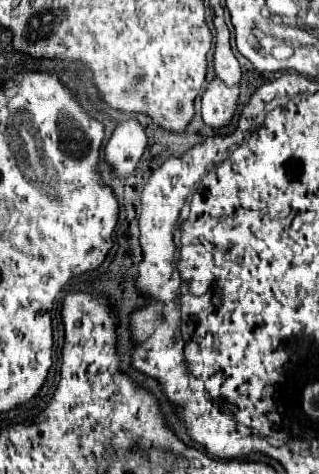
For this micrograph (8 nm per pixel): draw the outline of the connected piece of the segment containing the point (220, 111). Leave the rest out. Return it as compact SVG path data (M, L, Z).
M214 77L202 93L202 119L208 127L220 129L232 121L238 101L238 87L228 87Z

